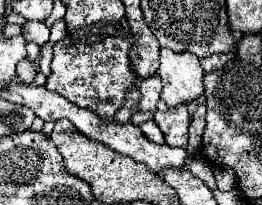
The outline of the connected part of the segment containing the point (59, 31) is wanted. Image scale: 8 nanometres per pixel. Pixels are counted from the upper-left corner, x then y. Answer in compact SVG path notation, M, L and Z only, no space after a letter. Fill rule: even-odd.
M63 19L58 20L50 27L49 42L55 44L56 42L60 41L60 39L63 39L66 34L67 28L65 21Z

